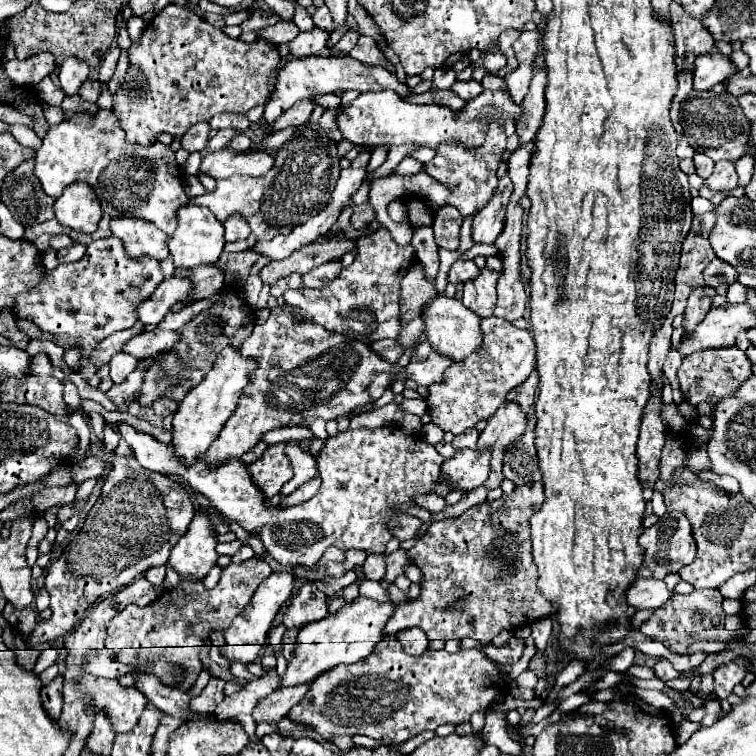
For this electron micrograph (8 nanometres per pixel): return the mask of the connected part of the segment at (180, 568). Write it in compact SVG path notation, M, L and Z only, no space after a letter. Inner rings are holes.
M200 510L194 514L186 534L172 548L168 564L182 578L202 580L218 560L216 546L218 546L218 538L212 526L212 518L208 512Z

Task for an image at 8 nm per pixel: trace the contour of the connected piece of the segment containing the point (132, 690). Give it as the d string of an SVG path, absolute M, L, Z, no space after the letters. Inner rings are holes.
M86 676L80 688L94 698L94 708L106 706L116 732L130 732L148 704L136 686L120 686L116 680Z

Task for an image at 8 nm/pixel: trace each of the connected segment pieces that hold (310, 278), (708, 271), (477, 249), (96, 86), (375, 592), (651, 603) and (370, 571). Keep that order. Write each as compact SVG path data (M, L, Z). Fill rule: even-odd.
M330 262L330 264L318 266L316 270L312 270L308 274L286 276L282 282L276 282L271 286L270 294L278 298L290 288L322 288L322 286L330 284L334 278L338 278L340 270L342 270L340 262Z
M714 258L706 268L704 268L704 280L706 284L710 284L712 288L718 286L730 286L738 280L738 272L734 266L730 266L728 262Z
M474 244L468 252L461 256L461 259L473 260L476 256L496 256L494 254L494 246L492 244Z
M86 80L78 92L86 102L96 104L96 100L100 98L100 82L98 80Z
M364 578L364 592L362 592L362 596L366 596L366 598L374 598L374 600L382 602L382 600L386 600L388 590L382 588L378 582L370 582L368 578Z
M638 578L638 582L634 582L634 586L630 588L628 600L630 606L638 606L638 610L642 608L660 608L664 606L670 598L672 598L672 590L666 586L664 580L656 580L656 578Z
M368 554L364 562L364 574L370 580L382 580L386 572L386 556L384 554Z

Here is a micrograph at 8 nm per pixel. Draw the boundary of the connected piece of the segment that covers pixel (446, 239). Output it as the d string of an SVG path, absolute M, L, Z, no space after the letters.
M442 206L434 218L434 234L436 244L446 250L456 250L460 242L460 224L462 214L454 206Z

